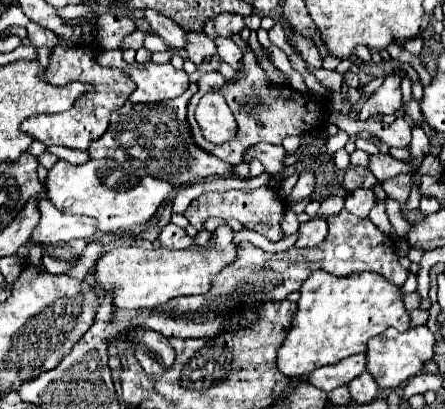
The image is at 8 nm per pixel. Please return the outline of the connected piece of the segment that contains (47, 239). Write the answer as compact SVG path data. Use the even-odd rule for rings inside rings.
M47 199L39 201L39 211L41 211L41 219L33 229L33 235L31 235L33 243L53 245L53 243L71 241L71 239L91 239L95 233L93 219L63 213L57 207L51 207Z

